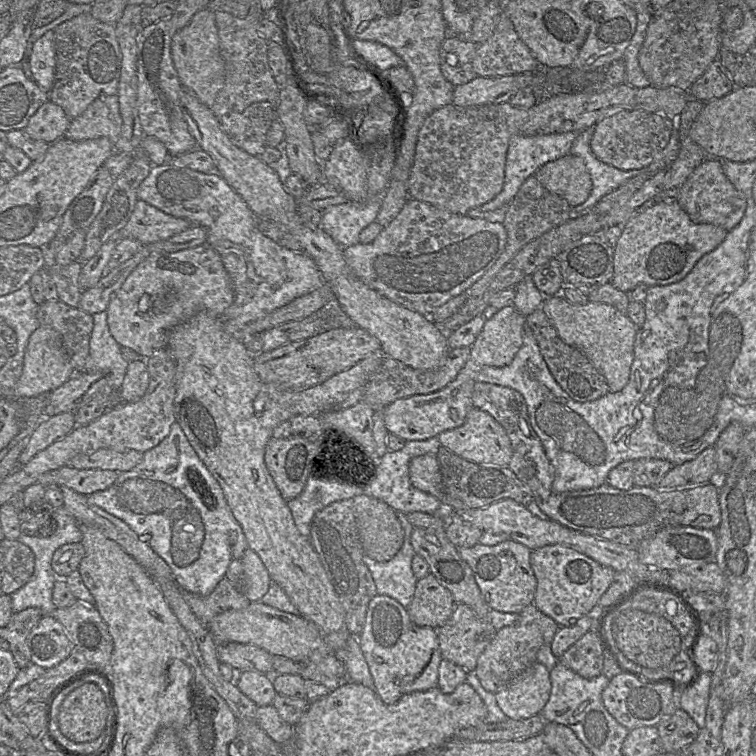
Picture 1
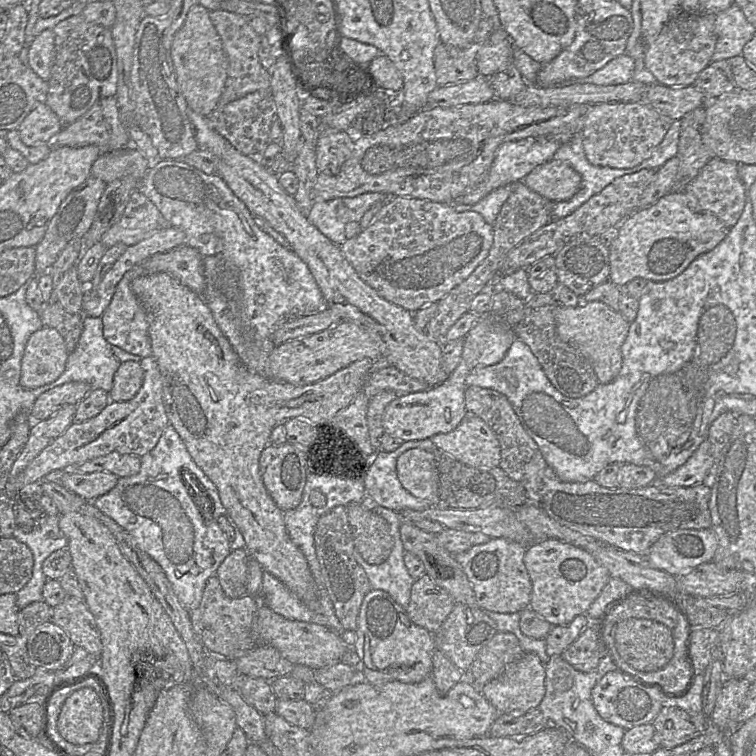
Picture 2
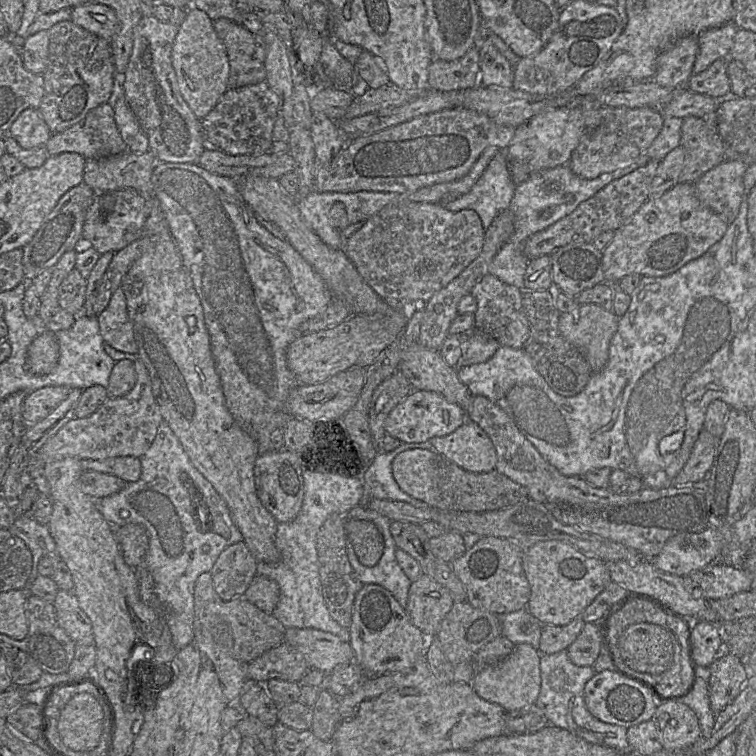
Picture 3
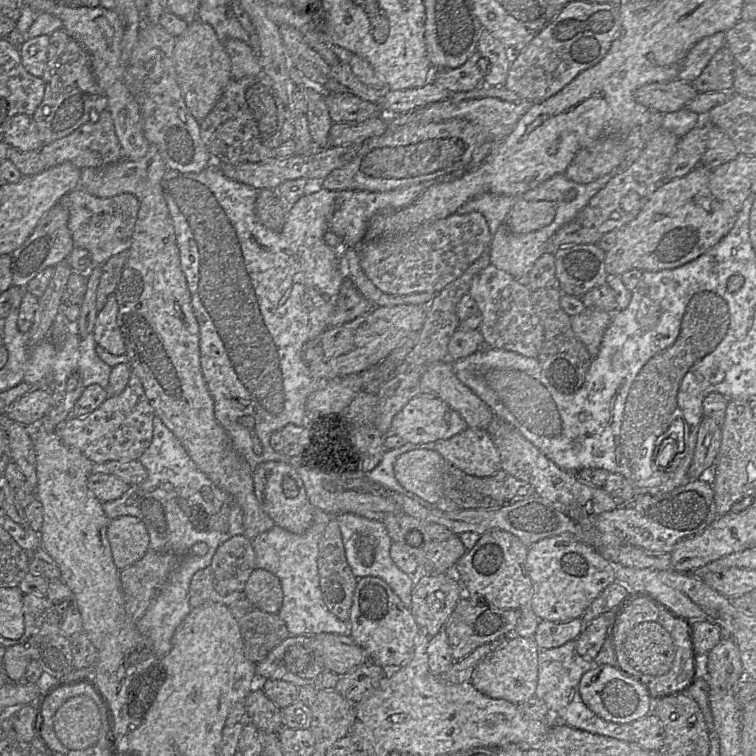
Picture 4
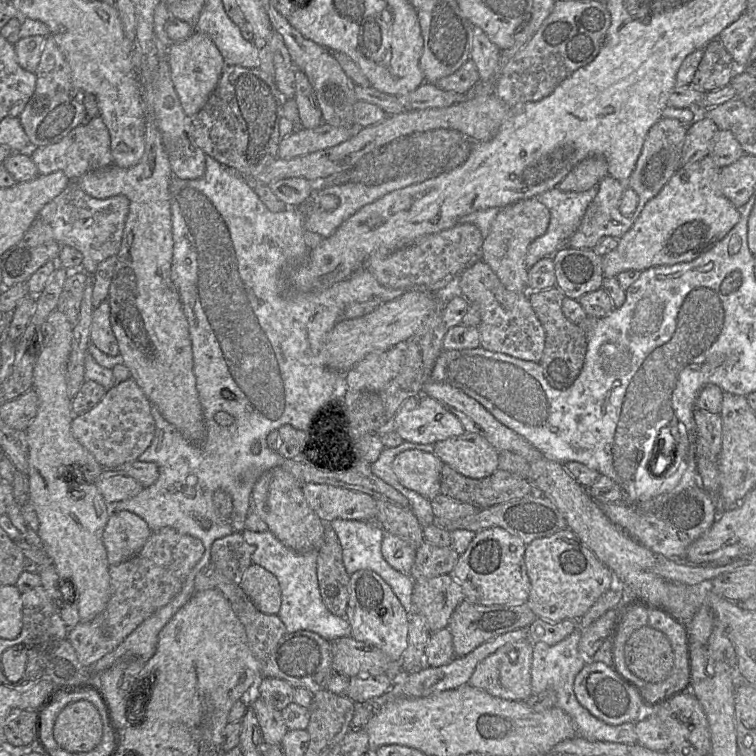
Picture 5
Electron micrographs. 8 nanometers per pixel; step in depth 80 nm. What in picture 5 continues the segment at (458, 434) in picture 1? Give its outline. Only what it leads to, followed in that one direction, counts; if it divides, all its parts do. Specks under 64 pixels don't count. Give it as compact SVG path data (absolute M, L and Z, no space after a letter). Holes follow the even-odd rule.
M466 432L435 443L434 454L456 472L472 479L492 475L499 468L498 451L482 436Z

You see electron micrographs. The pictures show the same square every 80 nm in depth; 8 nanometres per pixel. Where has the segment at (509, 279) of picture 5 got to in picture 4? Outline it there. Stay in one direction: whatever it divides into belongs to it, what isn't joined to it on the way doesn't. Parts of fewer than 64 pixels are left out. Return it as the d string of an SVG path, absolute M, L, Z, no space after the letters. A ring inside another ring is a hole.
M518 197L505 219L505 225L514 234L526 234L552 223L555 213L554 202L526 201Z

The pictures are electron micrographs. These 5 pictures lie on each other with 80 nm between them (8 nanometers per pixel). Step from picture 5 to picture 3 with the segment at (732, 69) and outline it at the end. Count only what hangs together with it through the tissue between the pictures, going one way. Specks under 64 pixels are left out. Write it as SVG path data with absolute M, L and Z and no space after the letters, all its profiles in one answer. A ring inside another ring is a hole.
M719 58L706 70L693 74L687 88L720 101L731 96L731 84L728 76L729 58Z

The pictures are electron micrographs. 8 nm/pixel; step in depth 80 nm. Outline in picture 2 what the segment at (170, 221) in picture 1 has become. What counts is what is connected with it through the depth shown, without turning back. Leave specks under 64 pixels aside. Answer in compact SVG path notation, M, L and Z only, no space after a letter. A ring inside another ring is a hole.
M140 189L135 190L129 199L129 202L121 216L121 218L101 237L100 243L110 248L118 243L132 246L149 237L158 230L169 227L167 220L161 212L149 200Z

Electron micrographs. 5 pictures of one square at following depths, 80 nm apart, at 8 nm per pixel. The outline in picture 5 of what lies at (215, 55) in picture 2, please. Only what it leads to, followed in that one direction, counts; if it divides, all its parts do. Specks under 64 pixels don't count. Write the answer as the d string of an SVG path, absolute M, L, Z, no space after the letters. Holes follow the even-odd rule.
M199 31L193 32L183 41L173 42L167 49L167 59L181 107L186 116L192 119L203 109L215 90L226 66L224 59L212 39Z

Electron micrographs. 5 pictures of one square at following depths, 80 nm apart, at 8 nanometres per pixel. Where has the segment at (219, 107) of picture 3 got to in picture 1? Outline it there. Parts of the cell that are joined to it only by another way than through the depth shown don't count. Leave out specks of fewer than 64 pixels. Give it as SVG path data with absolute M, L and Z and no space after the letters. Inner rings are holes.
M256 102L242 112L218 117L222 130L233 144L253 156L267 147L267 133L278 120L276 108L268 102Z

